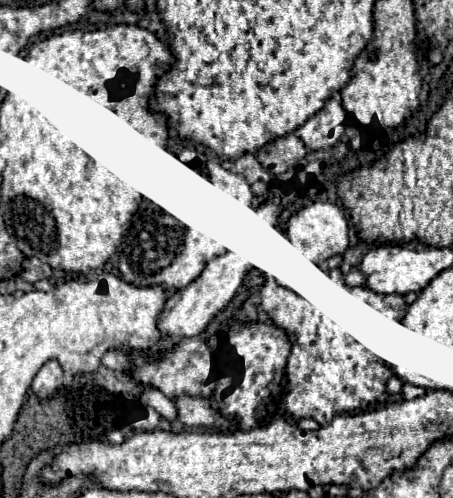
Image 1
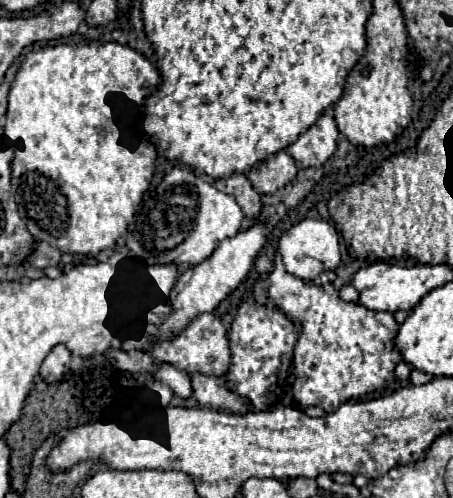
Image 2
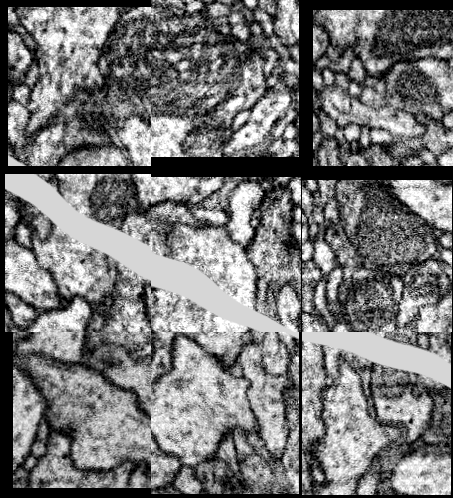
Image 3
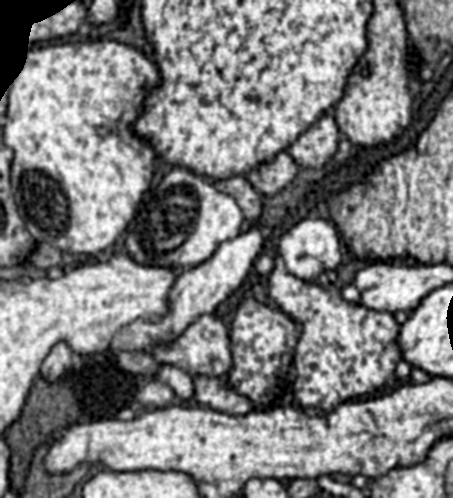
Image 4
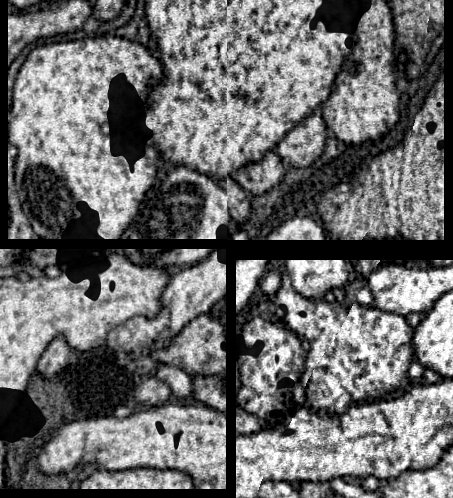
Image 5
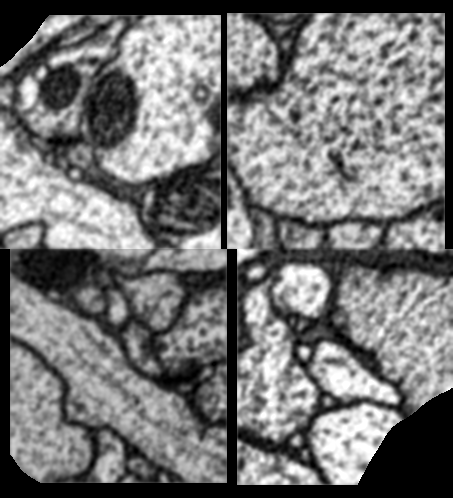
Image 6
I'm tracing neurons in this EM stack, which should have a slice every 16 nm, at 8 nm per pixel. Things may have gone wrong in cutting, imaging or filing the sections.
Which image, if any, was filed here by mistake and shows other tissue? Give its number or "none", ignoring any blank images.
3

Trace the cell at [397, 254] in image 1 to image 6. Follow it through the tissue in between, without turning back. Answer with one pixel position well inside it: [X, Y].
[334, 367]

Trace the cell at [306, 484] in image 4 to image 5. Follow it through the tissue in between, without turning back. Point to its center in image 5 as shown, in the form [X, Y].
[311, 491]

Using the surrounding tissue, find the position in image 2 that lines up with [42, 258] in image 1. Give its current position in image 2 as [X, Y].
[51, 241]

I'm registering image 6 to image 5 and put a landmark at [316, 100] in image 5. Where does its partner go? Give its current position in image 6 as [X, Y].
[390, 214]

